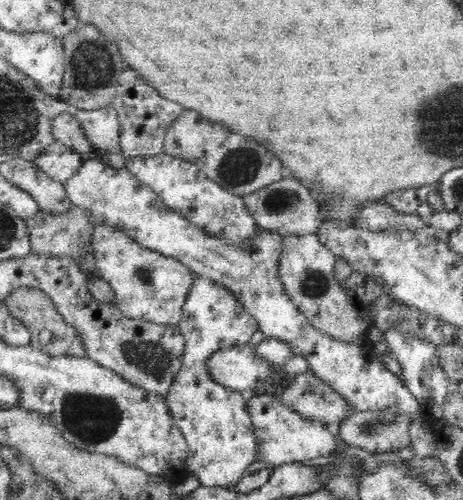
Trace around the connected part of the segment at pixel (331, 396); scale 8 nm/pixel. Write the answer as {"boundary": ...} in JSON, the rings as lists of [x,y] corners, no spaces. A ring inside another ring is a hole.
{"boundary":[[[311,370],[295,375],[280,397],[304,417],[329,426],[339,426],[356,410],[355,405]]]}

